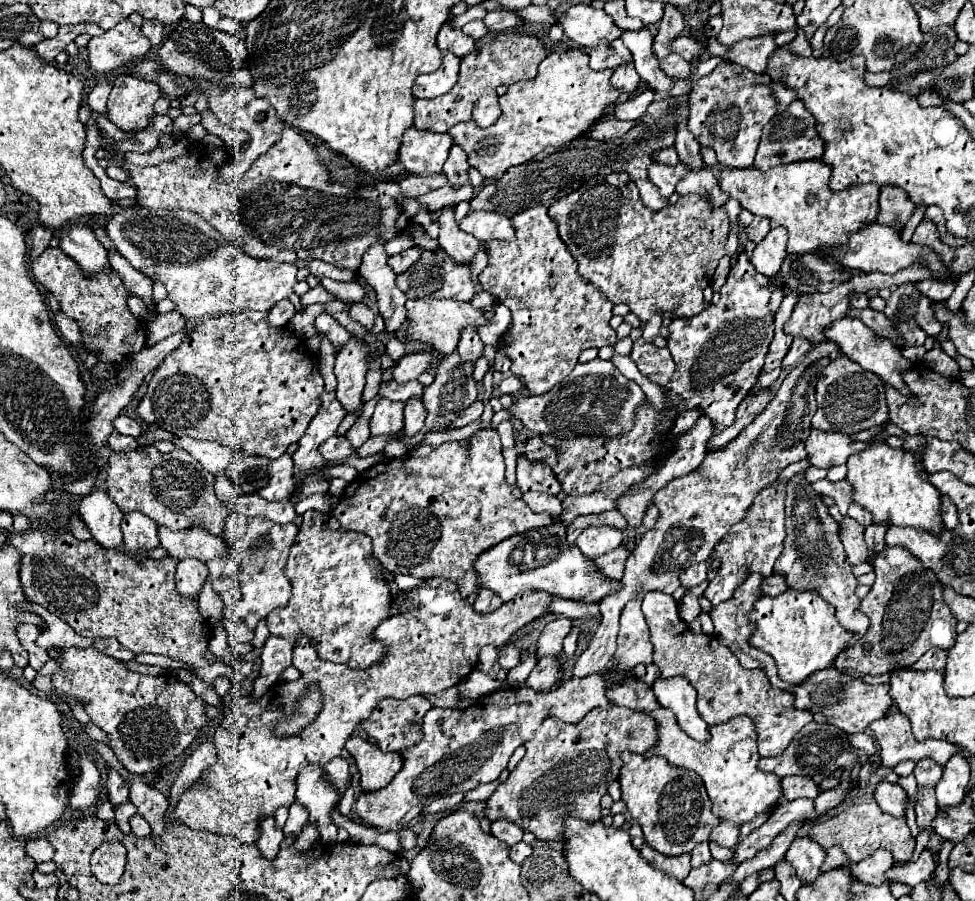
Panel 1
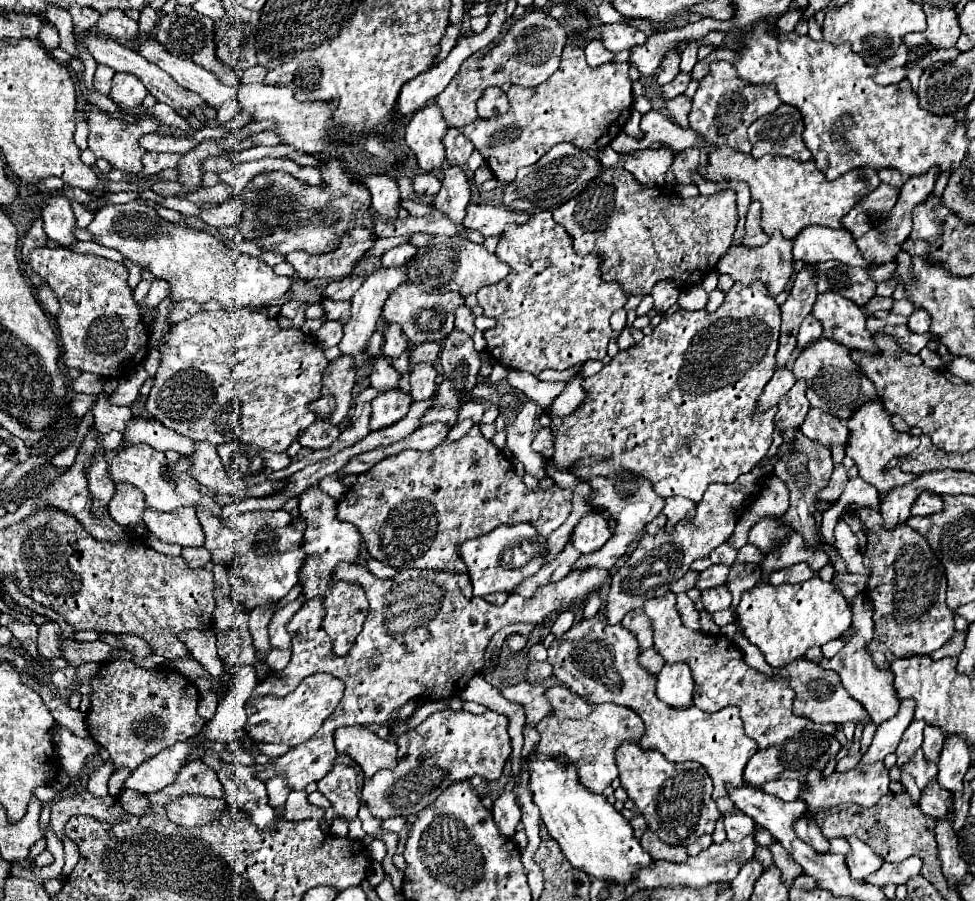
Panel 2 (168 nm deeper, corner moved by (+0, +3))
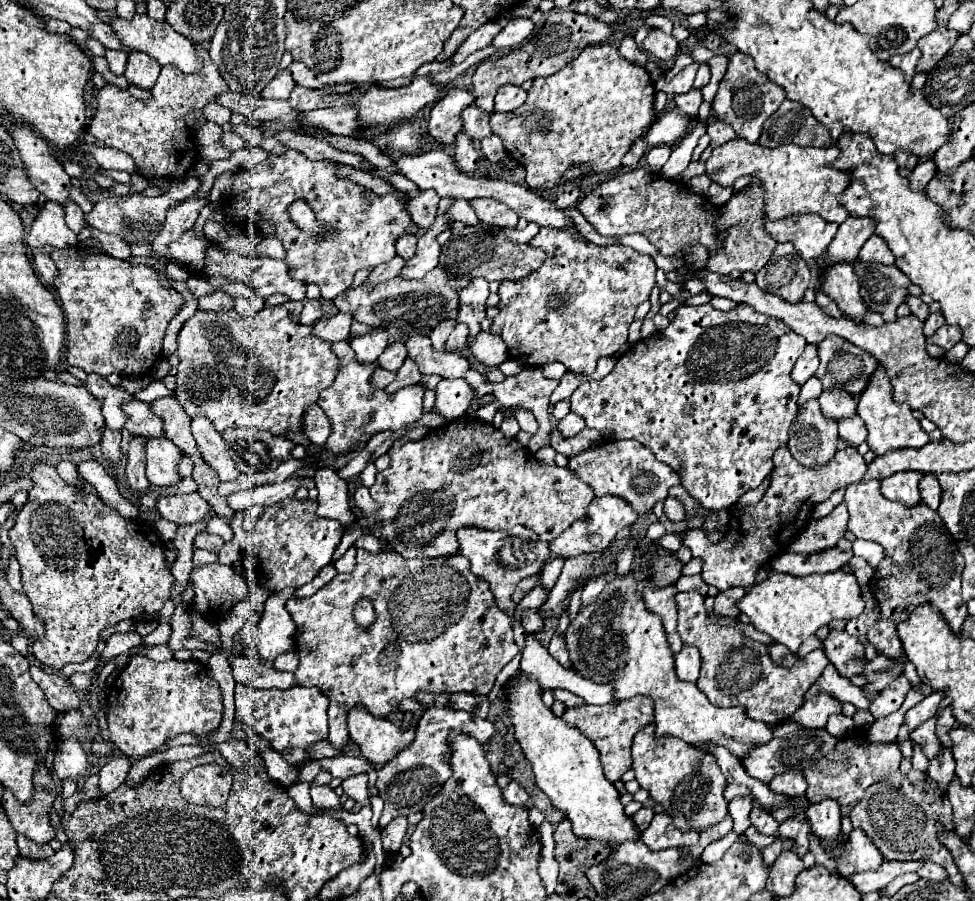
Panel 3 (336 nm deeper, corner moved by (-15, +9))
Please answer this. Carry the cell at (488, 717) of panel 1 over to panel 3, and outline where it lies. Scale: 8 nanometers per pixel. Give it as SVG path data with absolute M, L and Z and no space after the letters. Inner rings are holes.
M428 708L416 728L416 738L410 744L410 748L402 750L390 764L378 770L378 780L376 788L380 792L380 798L384 800L384 812L380 816L380 830L400 814L412 814L420 812L444 786L448 778L452 778L450 772L450 756L452 756L452 744L448 742L450 732L464 732L468 736L474 736L480 746L486 746L490 738L494 736L494 724L488 718L478 718L472 716L470 712L464 710L454 710L454 708Z

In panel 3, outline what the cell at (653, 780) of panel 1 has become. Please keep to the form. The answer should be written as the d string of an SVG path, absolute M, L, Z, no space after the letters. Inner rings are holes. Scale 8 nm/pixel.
M650 724L634 736L632 760L632 770L636 772L638 784L650 792L650 798L664 808L674 826L682 832L702 832L726 818L728 802L724 798L724 788L728 782L724 780L720 766L716 764L716 758L712 754L694 748L674 736L656 740L654 724Z

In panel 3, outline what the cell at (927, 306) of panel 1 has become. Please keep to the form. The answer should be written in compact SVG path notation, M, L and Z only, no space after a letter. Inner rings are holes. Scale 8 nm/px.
M940 312L930 314L930 316L926 318L926 322L924 322L924 336L932 336L942 324L944 324L944 318L942 318Z

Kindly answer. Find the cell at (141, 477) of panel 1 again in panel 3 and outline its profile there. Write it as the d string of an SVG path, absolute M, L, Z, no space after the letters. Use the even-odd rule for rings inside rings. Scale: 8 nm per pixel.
M152 438L146 442L146 476L154 486L176 486L182 476L178 474L180 448L168 438Z

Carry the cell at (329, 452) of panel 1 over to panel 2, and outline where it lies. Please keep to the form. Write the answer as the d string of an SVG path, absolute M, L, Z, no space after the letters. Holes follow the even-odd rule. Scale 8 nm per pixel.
M317 420L317 422L313 422L313 426L307 426L307 430L301 430L301 434L297 436L297 440L305 448L321 450L321 448L331 446L339 438L339 434L341 434L339 428L333 426L331 422Z

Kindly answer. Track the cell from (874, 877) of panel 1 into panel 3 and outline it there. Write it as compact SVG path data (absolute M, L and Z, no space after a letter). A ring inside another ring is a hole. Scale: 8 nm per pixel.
M854 828L850 836L842 842L842 846L840 838L834 842L824 840L824 848L828 848L828 852L832 852L836 860L840 860L838 874L844 878L850 878L858 872L878 870L880 864L884 862L884 856L874 846L872 838L866 832L862 832L862 828Z

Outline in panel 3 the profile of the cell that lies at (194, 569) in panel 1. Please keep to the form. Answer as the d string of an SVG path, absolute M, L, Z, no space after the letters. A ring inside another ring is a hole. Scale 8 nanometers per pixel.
M200 532L200 534L194 538L194 546L218 554L220 548L224 546L224 540L220 540L220 536L214 536L214 534L208 534L208 532Z

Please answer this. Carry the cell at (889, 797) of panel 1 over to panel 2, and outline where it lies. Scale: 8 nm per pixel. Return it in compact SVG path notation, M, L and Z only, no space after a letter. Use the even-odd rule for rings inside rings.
M875 762L873 766L857 766L849 772L833 772L831 776L823 776L823 770L811 770L803 780L803 794L801 800L807 802L807 812L823 812L835 808L839 804L859 804L859 806L873 806L879 802L883 794L889 792L889 774L883 762Z

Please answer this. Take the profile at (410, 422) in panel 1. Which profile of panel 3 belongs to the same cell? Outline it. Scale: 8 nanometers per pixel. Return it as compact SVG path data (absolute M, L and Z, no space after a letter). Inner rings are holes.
M440 324L438 328L432 330L430 340L432 340L432 348L434 348L434 350L438 350L438 352L444 352L444 350L446 350L446 348L444 348L444 342L446 342L448 334L452 332L452 328L454 328L454 324Z

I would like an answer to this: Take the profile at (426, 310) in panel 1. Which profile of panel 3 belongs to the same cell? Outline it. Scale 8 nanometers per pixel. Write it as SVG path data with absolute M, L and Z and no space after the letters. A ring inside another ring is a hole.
M436 266L432 272L428 272L422 280L404 280L394 278L384 284L378 284L376 288L354 288L348 292L342 292L334 298L334 304L340 312L350 312L352 318L360 324L368 326L384 326L384 328L414 328L416 332L430 332L436 328L442 320L456 320L460 312L460 290L470 284L468 278L452 278L440 266Z

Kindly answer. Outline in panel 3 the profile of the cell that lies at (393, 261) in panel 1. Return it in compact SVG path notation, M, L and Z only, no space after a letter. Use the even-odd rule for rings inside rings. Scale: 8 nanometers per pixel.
M404 234L400 236L400 240L396 242L396 252L398 256L402 256L404 260L412 258L416 254L416 244L418 244L418 236L414 234Z

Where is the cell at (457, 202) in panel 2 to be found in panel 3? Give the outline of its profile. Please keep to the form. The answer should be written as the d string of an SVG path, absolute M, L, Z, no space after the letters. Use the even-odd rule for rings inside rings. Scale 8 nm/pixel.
M460 132L456 136L456 148L454 148L454 162L462 172L476 172L478 170L478 152L474 148L474 142Z

